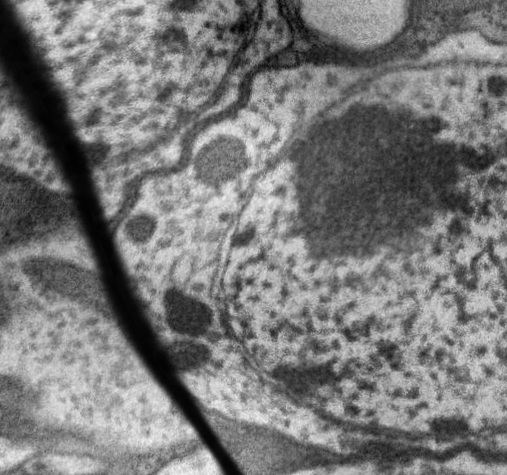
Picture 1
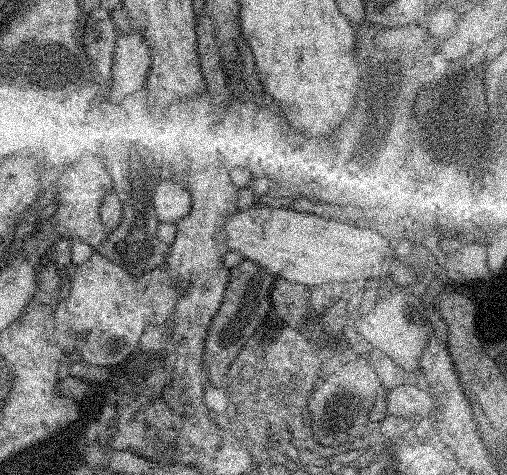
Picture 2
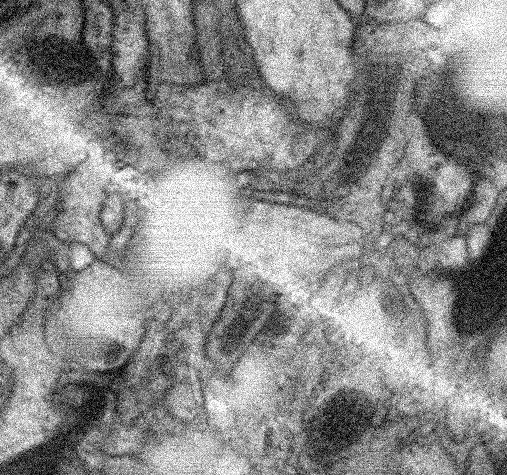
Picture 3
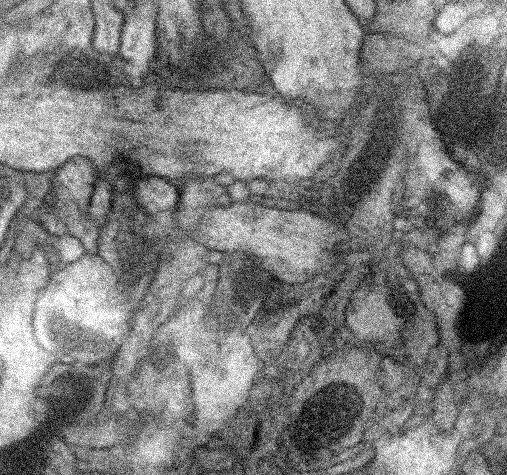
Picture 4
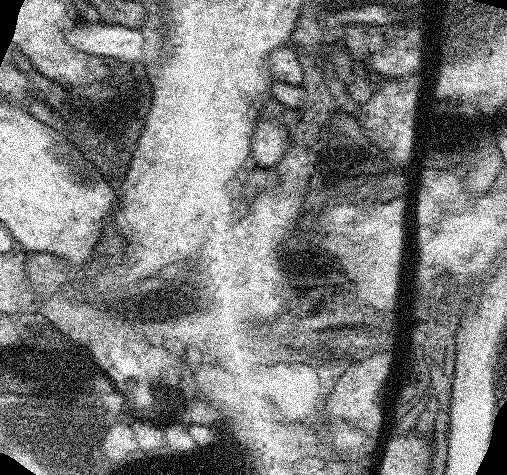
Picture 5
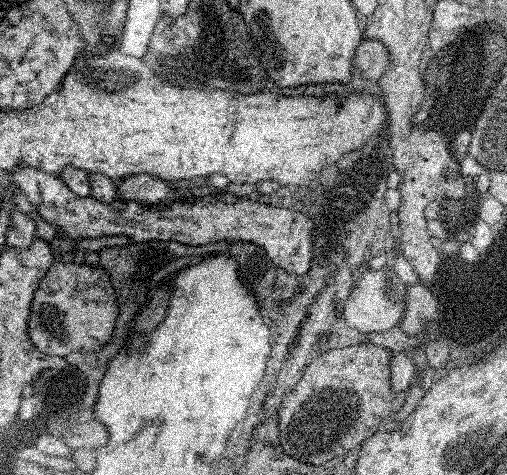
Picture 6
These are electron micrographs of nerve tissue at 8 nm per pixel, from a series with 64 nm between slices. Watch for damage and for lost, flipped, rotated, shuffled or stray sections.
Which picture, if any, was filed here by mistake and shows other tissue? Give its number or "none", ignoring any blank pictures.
1

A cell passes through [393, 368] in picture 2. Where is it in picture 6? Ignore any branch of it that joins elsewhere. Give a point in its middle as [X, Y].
[402, 368]

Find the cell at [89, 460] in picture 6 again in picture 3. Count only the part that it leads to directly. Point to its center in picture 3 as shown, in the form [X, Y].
[129, 469]

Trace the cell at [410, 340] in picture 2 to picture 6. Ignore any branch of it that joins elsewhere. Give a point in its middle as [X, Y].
[377, 304]

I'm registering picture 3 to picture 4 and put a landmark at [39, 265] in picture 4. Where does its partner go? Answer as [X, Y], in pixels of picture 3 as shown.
[49, 272]

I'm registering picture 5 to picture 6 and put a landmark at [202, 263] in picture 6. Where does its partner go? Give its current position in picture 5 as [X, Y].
[317, 215]

